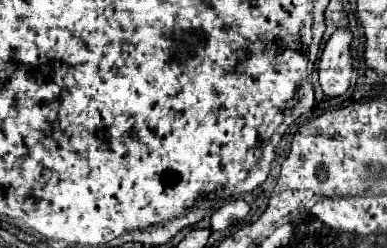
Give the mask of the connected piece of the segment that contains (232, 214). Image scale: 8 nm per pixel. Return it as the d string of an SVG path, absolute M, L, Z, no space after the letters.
M234 199L234 201L228 201L224 207L220 207L214 215L212 215L212 231L222 231L226 229L230 223L234 221L240 221L248 215L250 211L250 205L242 199Z

